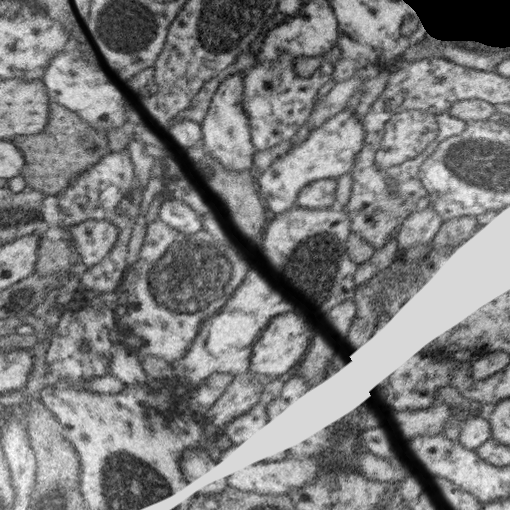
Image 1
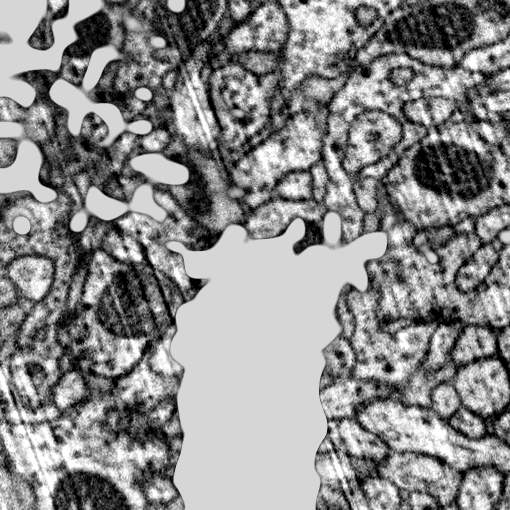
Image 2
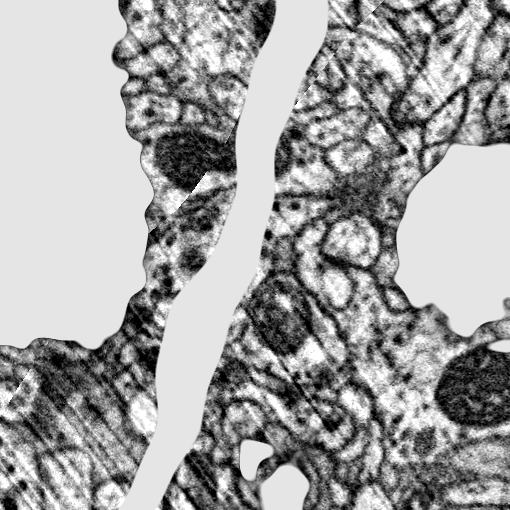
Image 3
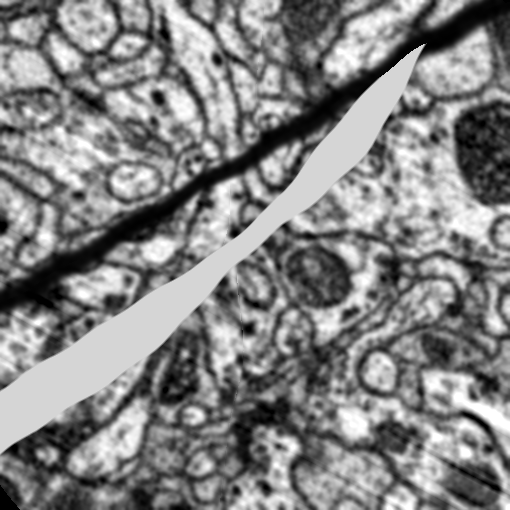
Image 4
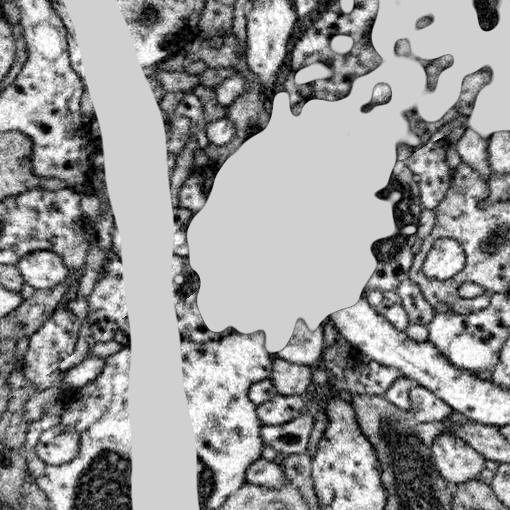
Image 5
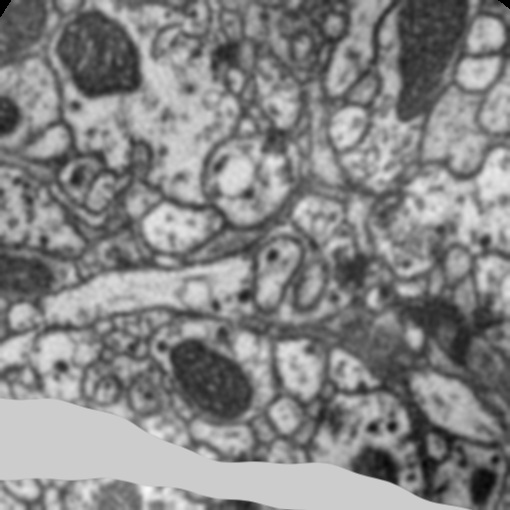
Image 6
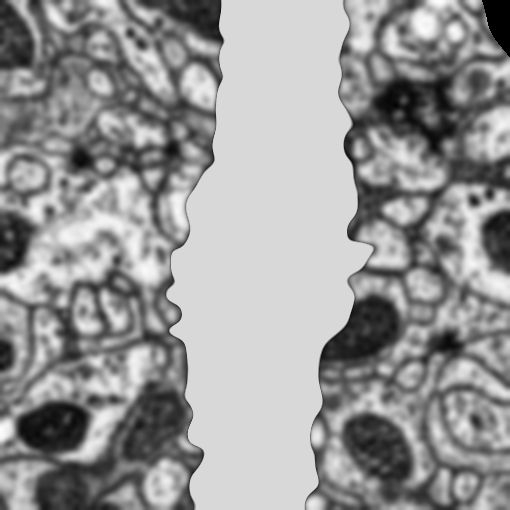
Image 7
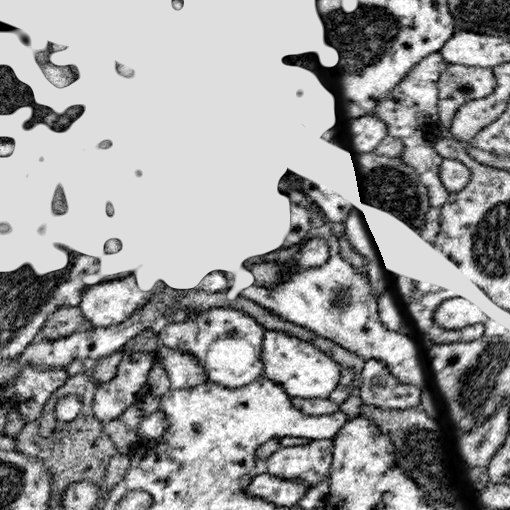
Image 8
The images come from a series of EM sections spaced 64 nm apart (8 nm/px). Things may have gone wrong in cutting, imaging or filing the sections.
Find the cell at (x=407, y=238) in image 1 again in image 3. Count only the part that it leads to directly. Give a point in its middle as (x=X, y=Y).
(x=161, y=56)

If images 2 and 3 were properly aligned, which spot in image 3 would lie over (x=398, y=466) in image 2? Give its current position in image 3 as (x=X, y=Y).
(x=483, y=77)

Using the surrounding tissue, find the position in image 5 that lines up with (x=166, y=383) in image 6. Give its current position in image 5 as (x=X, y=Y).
(x=419, y=249)

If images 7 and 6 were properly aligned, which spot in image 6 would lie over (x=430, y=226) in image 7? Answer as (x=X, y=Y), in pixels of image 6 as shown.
(x=343, y=394)

